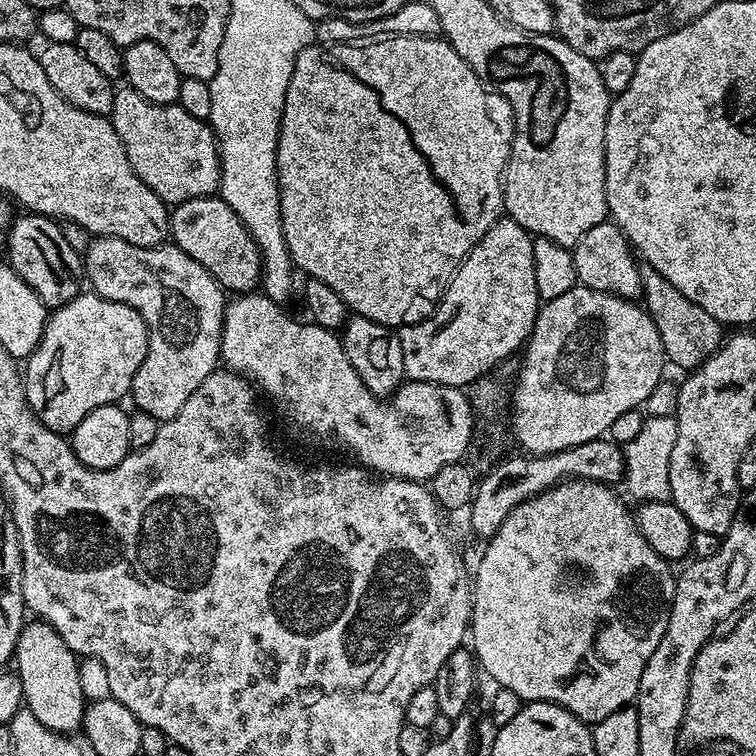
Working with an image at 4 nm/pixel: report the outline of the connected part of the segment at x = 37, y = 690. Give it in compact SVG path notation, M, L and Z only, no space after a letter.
M39 618L25 623L16 643L14 671L22 682L23 707L28 708L30 714L42 722L42 726L65 734L81 731L86 699L79 663L81 661L76 653L70 650L70 646L66 646L66 642L62 642L62 638L50 625Z

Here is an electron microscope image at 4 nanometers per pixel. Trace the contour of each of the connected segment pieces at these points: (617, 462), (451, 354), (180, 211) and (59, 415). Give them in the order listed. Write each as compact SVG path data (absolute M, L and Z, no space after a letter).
M601 438L582 442L582 446L567 448L549 456L534 456L531 454L509 455L496 465L496 469L483 477L476 485L476 495L472 497L470 513L472 512L472 528L483 538L491 538L498 526L506 522L510 510L514 510L522 502L539 496L548 488L562 484L565 480L579 478L593 480L599 484L616 486L624 479L626 462L624 449L611 438Z
M507 218L497 220L490 230L486 230L483 238L472 248L472 253L456 269L434 311L417 324L405 324L399 329L402 366L408 380L425 380L446 388L463 389L471 386L478 377L489 375L499 360L523 349L542 307L538 286L534 283L533 239L532 233Z
M219 195L190 198L170 212L170 240L202 266L228 294L247 294L262 280L262 261L254 238Z
M91 290L85 291L49 315L38 346L27 357L28 369L23 369L22 379L28 405L47 428L71 434L90 410L123 401L123 396L125 399L131 393L134 374L138 374L138 366L142 366L147 349L148 327L146 322L142 322L138 310L97 296Z

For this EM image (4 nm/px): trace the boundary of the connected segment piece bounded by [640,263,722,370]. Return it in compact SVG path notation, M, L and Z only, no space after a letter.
M645 263L640 264L640 290L654 326L658 326L665 357L671 363L673 360L683 370L691 370L715 354L722 343L722 326L710 314L706 314L706 310L698 306L698 302L690 302L690 298L686 298L682 290L670 286L666 278Z

